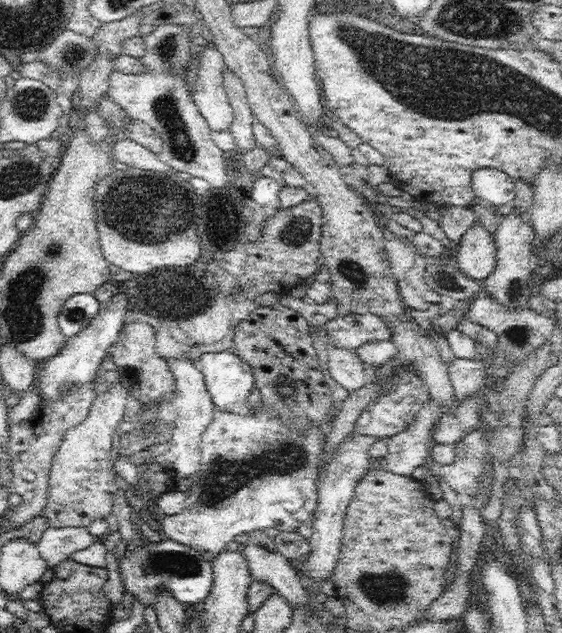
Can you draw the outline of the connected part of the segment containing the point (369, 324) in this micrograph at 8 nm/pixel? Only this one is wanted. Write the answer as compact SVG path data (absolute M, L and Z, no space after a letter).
M371 313L362 316L353 314L345 318L336 316L324 325L324 329L328 343L345 350L355 350L366 342L392 341L390 326L384 323L382 317Z

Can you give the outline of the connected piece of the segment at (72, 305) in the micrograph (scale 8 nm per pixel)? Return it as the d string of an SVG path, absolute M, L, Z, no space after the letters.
M93 293L73 294L66 300L58 316L62 335L68 339L88 328L98 314L100 306Z

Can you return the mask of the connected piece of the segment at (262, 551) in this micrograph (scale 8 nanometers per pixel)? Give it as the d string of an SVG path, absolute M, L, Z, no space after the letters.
M263 530L249 532L243 550L253 580L269 584L292 607L304 606L311 599L290 561L280 554L273 538Z

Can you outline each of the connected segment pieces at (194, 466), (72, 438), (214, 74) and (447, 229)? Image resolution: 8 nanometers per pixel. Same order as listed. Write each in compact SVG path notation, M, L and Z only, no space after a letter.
M186 356L182 358L168 358L167 364L175 377L175 386L173 390L171 403L175 408L176 416L172 422L173 429L170 430L172 438L165 445L155 445L147 450L136 452L128 457L128 461L138 468L146 463L160 463L160 465L172 468L177 477L186 478L196 475L201 465L200 444L202 442L202 433L212 422L216 408L212 403L212 397L206 389L204 376L201 370L194 366L193 362Z
M120 381L109 384L108 390L94 399L86 420L66 430L48 475L48 502L42 510L48 527L87 527L94 519L105 519L112 512L114 492L118 489L110 456L112 435L122 423L125 407L131 405L128 392Z
M213 45L204 47L205 51L196 55L199 67L192 97L210 130L223 131L233 121L233 109L222 86L222 72L227 66L222 53Z
M444 205L435 207L439 214L439 226L452 243L459 243L464 233L477 222L472 206Z

